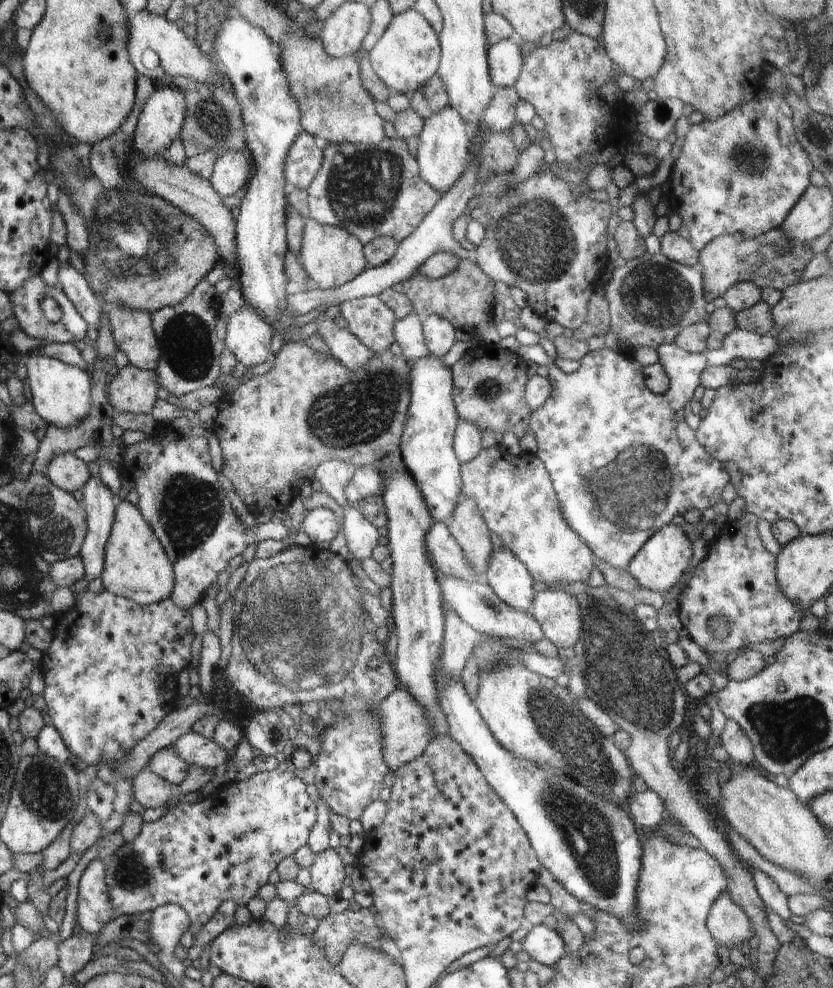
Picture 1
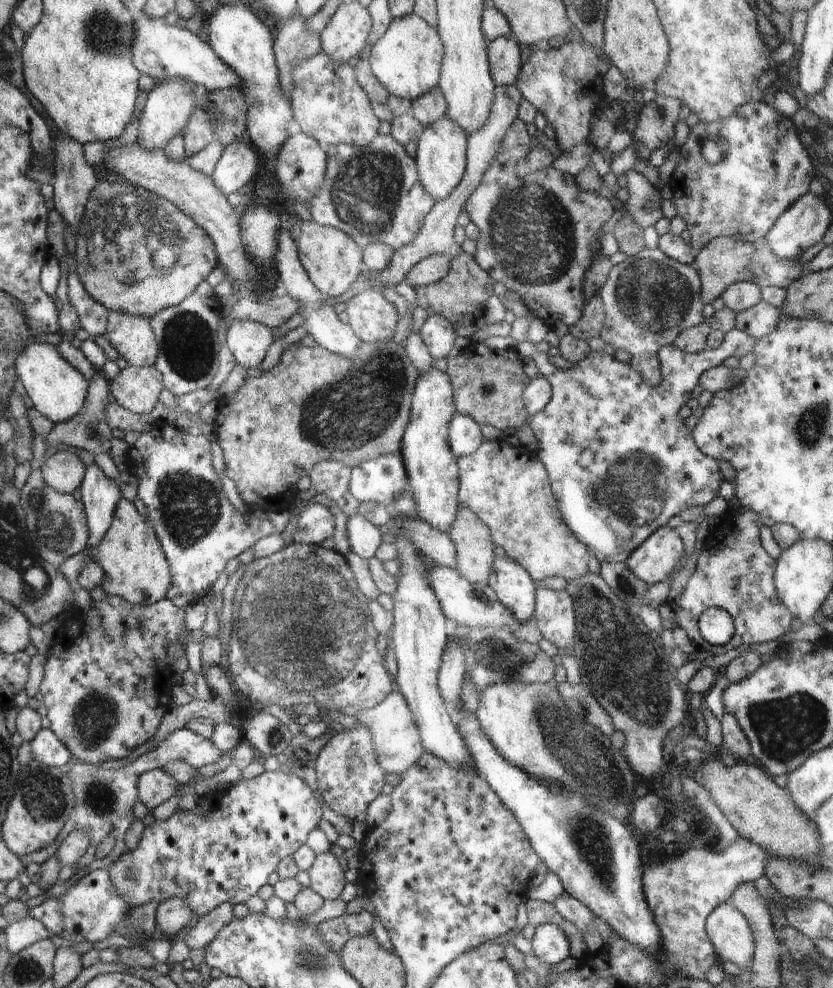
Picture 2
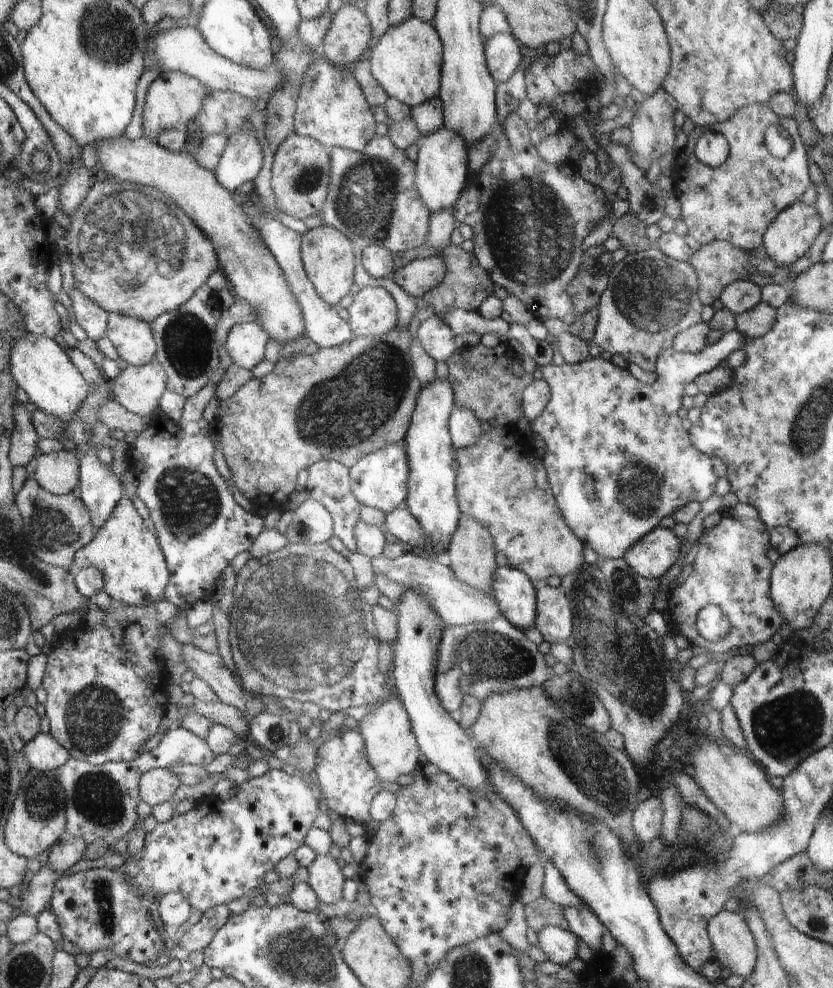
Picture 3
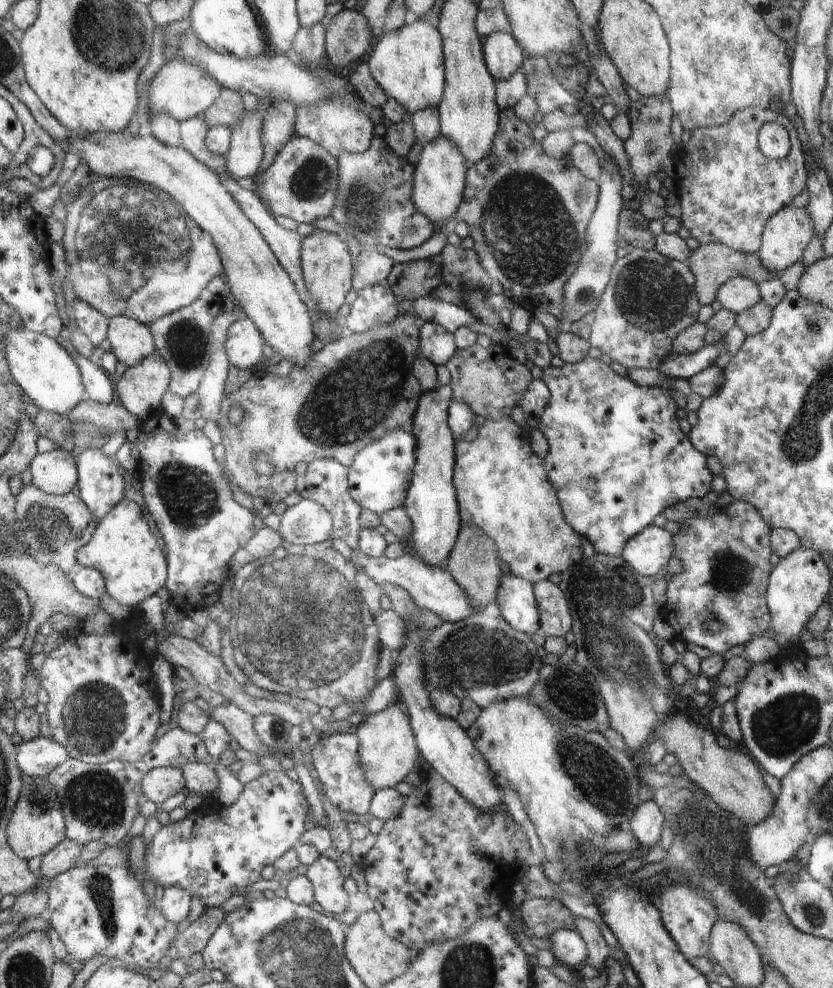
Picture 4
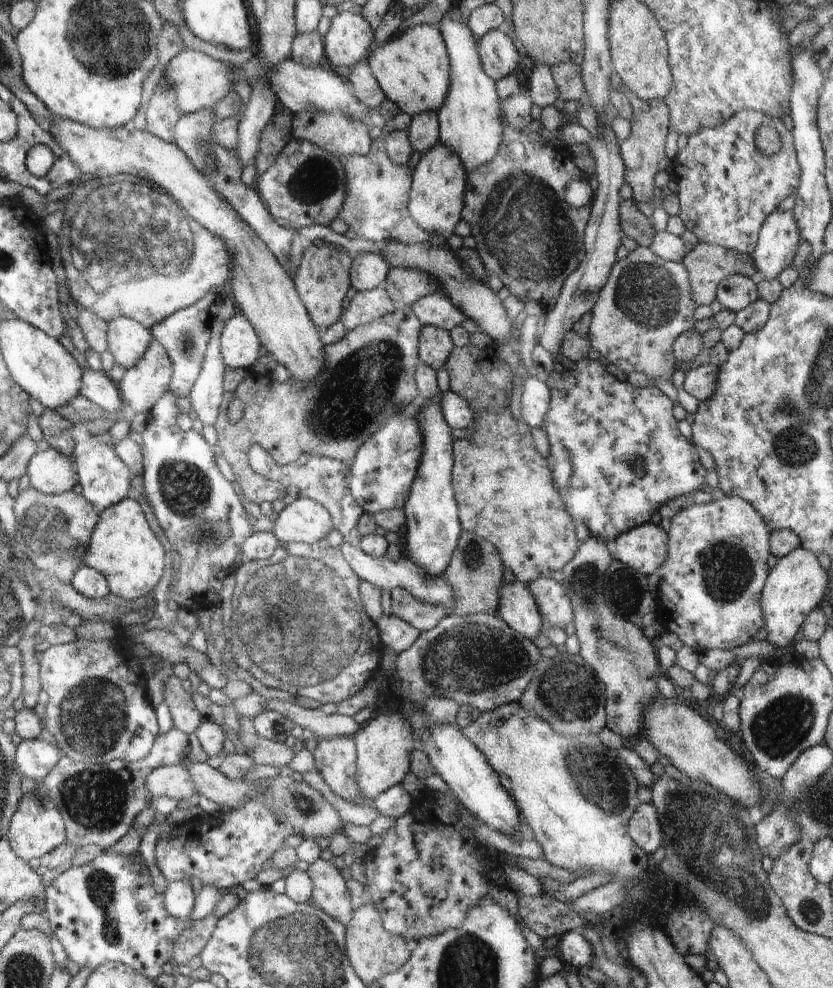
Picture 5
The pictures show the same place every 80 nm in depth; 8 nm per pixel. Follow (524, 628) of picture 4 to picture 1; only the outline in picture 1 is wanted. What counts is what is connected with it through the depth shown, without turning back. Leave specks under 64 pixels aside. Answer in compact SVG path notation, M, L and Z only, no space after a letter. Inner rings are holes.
M504 546L497 549L493 548L491 555L488 557L487 569L484 575L487 584L490 585L490 588L492 588L502 602L519 611L528 610L532 599L536 595L532 588L534 580L524 566L524 563L518 560L512 551Z

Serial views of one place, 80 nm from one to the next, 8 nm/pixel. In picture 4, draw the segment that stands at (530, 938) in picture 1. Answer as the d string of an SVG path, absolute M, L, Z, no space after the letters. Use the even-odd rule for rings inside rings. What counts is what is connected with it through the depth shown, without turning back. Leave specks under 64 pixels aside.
M553 930L546 939L549 942L549 951L554 955L556 962L569 969L585 964L586 944L575 930Z

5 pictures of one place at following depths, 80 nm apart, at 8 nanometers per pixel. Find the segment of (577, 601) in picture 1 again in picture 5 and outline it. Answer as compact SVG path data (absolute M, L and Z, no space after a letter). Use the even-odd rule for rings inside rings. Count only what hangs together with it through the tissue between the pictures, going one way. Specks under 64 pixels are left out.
M539 576L526 588L532 593L544 620L564 629L572 624L573 610L562 583L550 577Z

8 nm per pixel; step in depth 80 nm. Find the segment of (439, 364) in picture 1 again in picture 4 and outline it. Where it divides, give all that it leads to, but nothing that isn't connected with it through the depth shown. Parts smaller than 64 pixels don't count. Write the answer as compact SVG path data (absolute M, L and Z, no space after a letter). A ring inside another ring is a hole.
M439 384L430 392L423 392L417 402L410 432L415 442L414 464L404 506L413 526L410 550L430 565L440 565L442 559L448 558L464 524L453 481L456 439L448 424L448 407L452 398L450 385Z

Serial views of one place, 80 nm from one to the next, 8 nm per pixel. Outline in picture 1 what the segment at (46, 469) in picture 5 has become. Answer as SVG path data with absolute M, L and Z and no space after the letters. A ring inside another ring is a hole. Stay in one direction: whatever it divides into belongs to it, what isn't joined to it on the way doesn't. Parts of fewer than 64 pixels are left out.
M62 453L49 464L46 476L58 488L64 488L66 492L80 490L90 479L88 468L82 459L76 458L74 453Z

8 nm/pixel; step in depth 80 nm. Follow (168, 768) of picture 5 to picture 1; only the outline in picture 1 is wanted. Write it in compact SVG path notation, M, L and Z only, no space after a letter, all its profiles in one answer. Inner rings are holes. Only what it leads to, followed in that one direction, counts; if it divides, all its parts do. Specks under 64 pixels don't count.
M142 769L132 780L131 789L133 800L140 806L158 808L170 800L171 784L157 774L147 769Z

